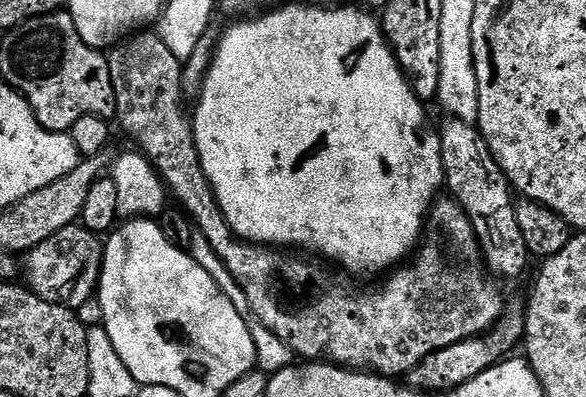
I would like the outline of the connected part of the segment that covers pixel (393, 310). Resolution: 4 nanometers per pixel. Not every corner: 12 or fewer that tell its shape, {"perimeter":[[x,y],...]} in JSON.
{"perimeter":[[158,32],[106,54],[117,125],[292,354],[403,379],[505,312],[450,196],[362,293],[231,232],[184,62]]}

